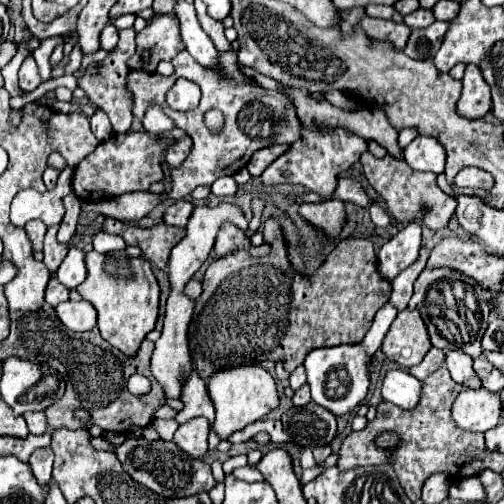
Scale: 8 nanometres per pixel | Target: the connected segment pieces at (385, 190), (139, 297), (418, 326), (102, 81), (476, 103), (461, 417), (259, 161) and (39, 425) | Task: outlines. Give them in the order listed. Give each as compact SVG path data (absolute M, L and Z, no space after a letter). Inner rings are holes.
M364 152L360 162L364 168L364 176L372 184L372 188L388 202L388 212L392 214L392 218L400 222L420 222L422 218L422 222L432 230L440 230L448 224L450 216L456 210L456 200L438 188L434 174L414 172L404 160L396 160L390 154L384 158L374 158L370 152ZM424 206L430 206L430 212L424 212Z
M92 250L86 254L86 266L88 278L76 290L96 308L100 336L116 346L122 354L134 358L146 334L154 330L158 318L160 288L148 260L132 258L124 250L110 254Z
M400 310L384 336L382 352L402 368L416 366L432 348L418 310Z
M128 28L128 30L120 30L118 32L120 40L118 40L118 46L102 60L100 68L96 74L92 74L88 68L82 68L82 76L78 78L78 86L86 92L86 98L98 106L100 110L104 110L114 126L114 133L126 134L132 126L132 104L130 104L130 94L128 90L124 88L124 78L128 74L128 64L126 60L136 52L136 44L134 44L134 28Z
M466 66L466 74L462 80L462 96L456 102L456 112L466 120L478 120L492 108L490 88L484 82L478 66Z
M470 390L460 392L452 406L452 416L456 424L470 432L486 432L494 428L500 420L502 404L498 394L490 390Z
M272 144L272 146L266 146L266 148L258 150L258 152L250 158L250 162L248 162L248 166L246 166L248 172L250 172L252 176L260 176L260 174L264 172L264 166L270 166L272 158L278 158L284 148L288 148L288 146Z
M28 412L28 414L24 414L24 420L26 420L28 430L30 430L32 434L44 434L46 428L48 428L44 412Z

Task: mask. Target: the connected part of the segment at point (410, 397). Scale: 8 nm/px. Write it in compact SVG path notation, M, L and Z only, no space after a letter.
M390 370L382 382L382 398L400 408L412 408L420 398L420 386L422 382L408 370Z

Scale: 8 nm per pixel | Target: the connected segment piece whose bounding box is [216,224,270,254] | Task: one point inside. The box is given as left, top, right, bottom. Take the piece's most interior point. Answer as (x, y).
(229, 238)

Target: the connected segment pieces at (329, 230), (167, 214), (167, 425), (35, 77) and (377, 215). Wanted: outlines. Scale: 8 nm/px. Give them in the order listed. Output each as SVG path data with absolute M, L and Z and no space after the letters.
M326 200L326 202L318 202L318 204L302 204L298 208L298 214L310 222L312 226L316 226L320 232L324 232L328 238L338 238L346 220L342 218L344 206L340 200Z
M176 200L172 206L168 206L162 214L162 222L168 224L168 226L178 226L178 228L184 228L190 214L192 214L192 202L188 200Z
M154 420L152 426L160 434L160 438L164 438L164 440L172 440L172 436L174 436L174 432L178 428L178 424L174 420Z
M28 56L28 58L24 60L24 64L20 66L18 76L20 76L18 86L20 86L20 92L22 92L22 94L28 94L28 92L36 90L36 88L42 84L42 78L40 78L40 74L38 74L38 66L36 66L36 62L34 62L32 56Z
M377 203L372 204L368 211L372 222L376 223L377 228L387 228L390 225L390 214Z

